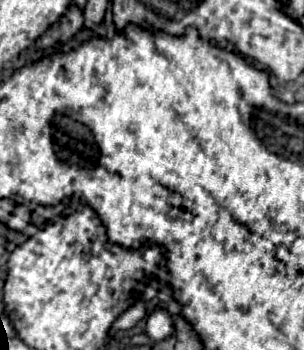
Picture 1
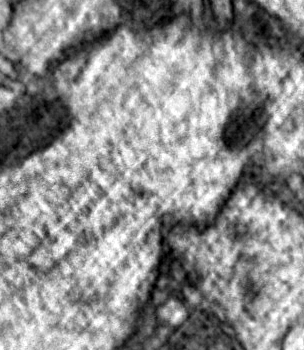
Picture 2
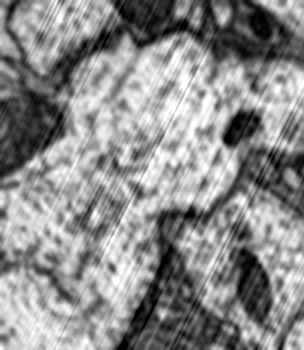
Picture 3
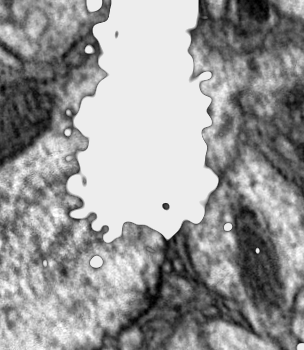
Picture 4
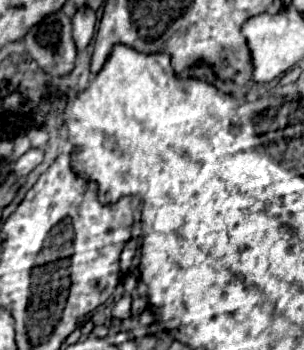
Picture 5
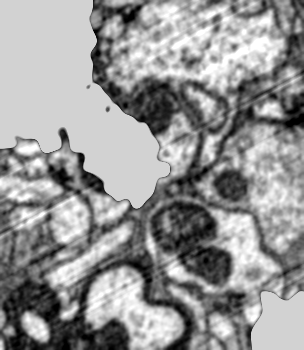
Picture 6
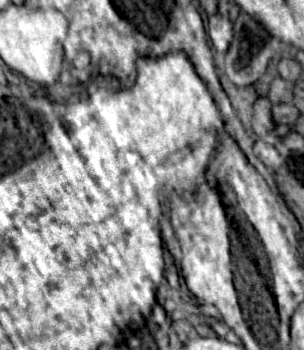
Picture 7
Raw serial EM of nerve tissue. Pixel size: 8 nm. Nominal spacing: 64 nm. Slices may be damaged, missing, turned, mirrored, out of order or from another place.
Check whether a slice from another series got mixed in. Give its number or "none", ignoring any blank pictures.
6

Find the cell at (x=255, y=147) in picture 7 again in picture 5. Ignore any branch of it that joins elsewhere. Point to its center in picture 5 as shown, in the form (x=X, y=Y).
(x=30, y=160)

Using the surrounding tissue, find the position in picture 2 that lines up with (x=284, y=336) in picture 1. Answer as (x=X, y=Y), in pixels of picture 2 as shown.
(x=48, y=327)

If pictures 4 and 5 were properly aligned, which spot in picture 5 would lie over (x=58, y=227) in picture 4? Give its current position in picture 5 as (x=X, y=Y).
(x=248, y=243)

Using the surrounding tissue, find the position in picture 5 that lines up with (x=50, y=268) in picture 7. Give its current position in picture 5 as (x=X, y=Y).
(x=253, y=268)

